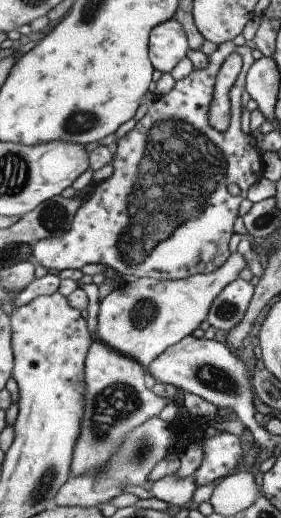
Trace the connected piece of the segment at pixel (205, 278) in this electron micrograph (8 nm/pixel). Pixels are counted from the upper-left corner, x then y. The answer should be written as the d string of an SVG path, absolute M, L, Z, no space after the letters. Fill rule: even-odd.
M237 252L230 253L225 263L211 273L195 274L173 281L143 277L132 281L132 275L122 275L107 267L103 276L118 279L118 283L116 281L114 289L99 300L94 339L125 357L135 359L145 368L167 347L189 336L201 325L213 299L223 287L235 281L245 267L245 259Z

